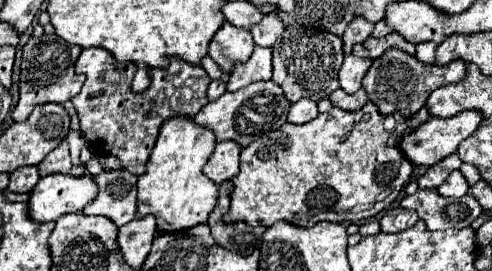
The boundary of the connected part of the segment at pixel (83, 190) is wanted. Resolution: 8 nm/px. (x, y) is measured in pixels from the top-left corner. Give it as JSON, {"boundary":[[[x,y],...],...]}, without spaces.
{"boundary":[[[48,175],[42,177],[30,191],[28,215],[36,223],[56,221],[62,215],[78,213],[96,197],[96,183],[92,175],[70,177],[70,175]]]}

